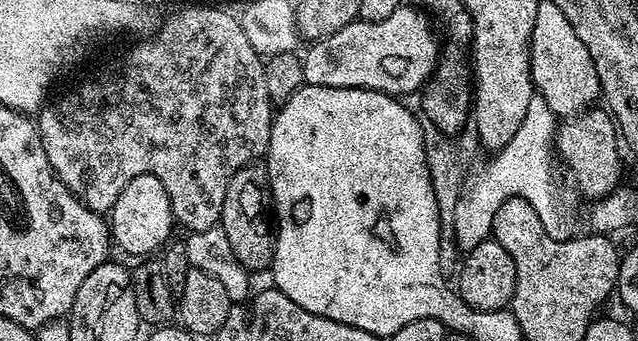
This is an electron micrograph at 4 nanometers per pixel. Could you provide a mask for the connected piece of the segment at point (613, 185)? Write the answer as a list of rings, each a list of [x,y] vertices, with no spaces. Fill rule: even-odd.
[[[601,109],[581,111],[578,115],[565,118],[557,126],[554,140],[554,151],[564,158],[566,166],[572,170],[572,179],[576,187],[592,201],[599,200],[621,186],[620,179],[620,147],[618,128],[609,112]],[[616,139],[617,143],[616,144]],[[620,146],[620,147],[619,147]]]

